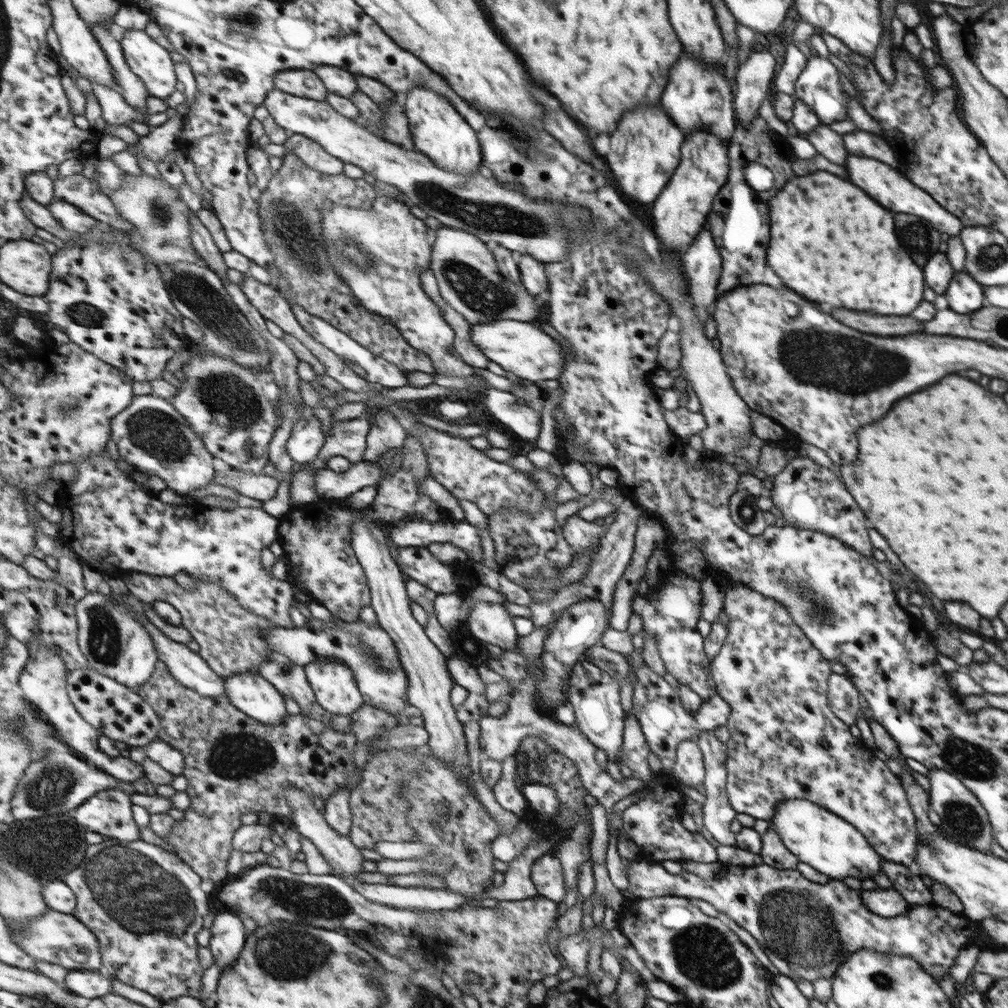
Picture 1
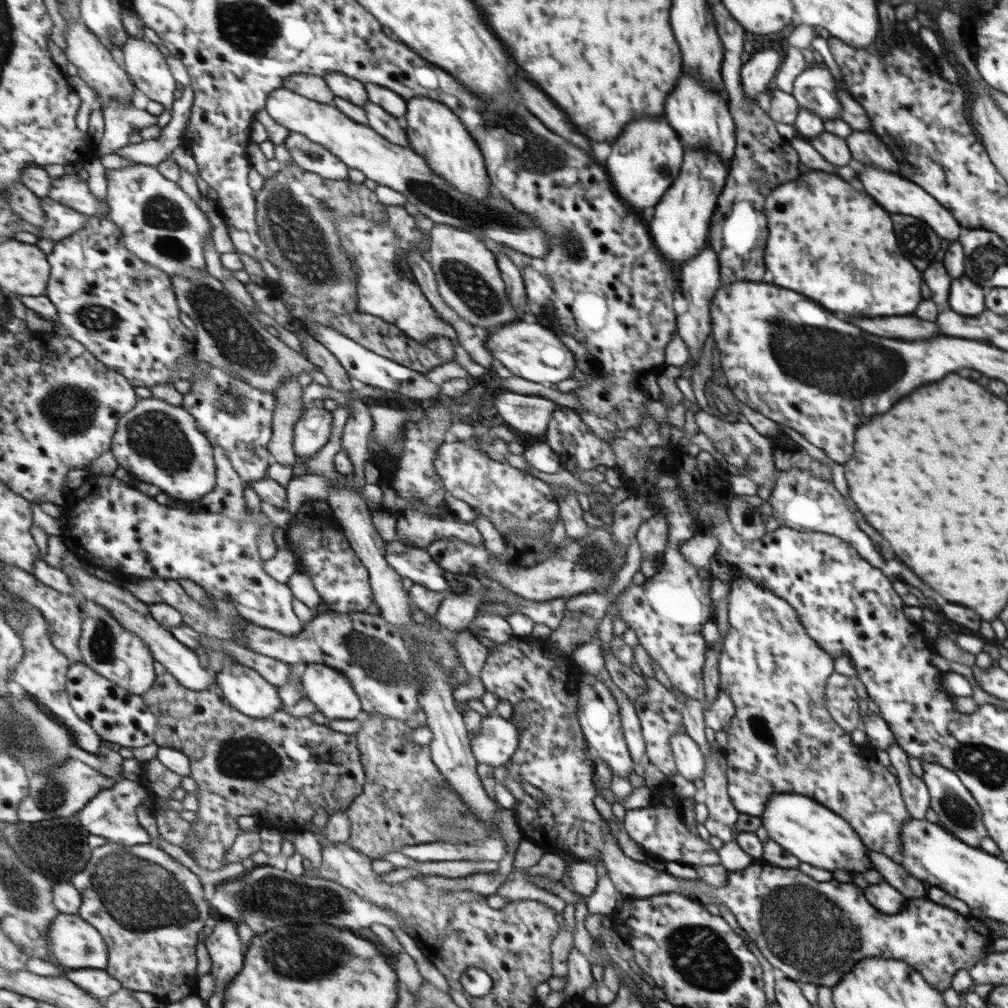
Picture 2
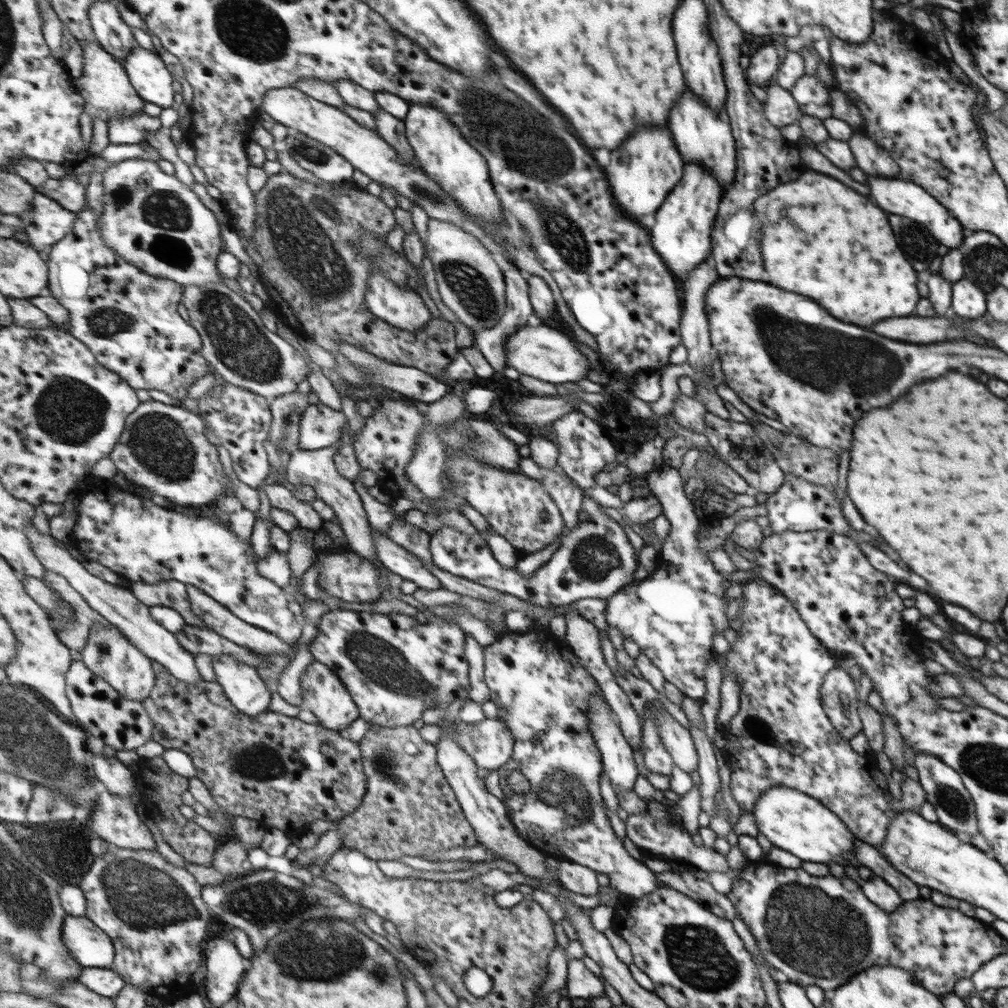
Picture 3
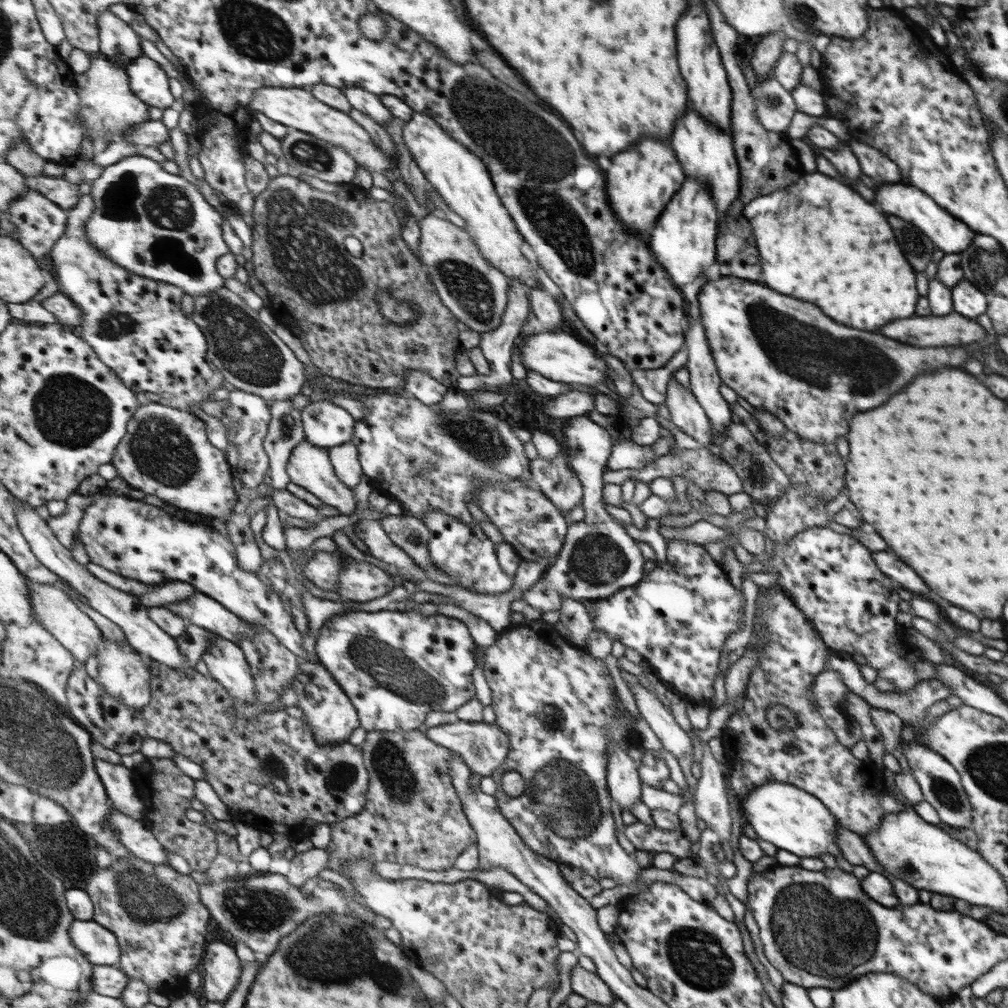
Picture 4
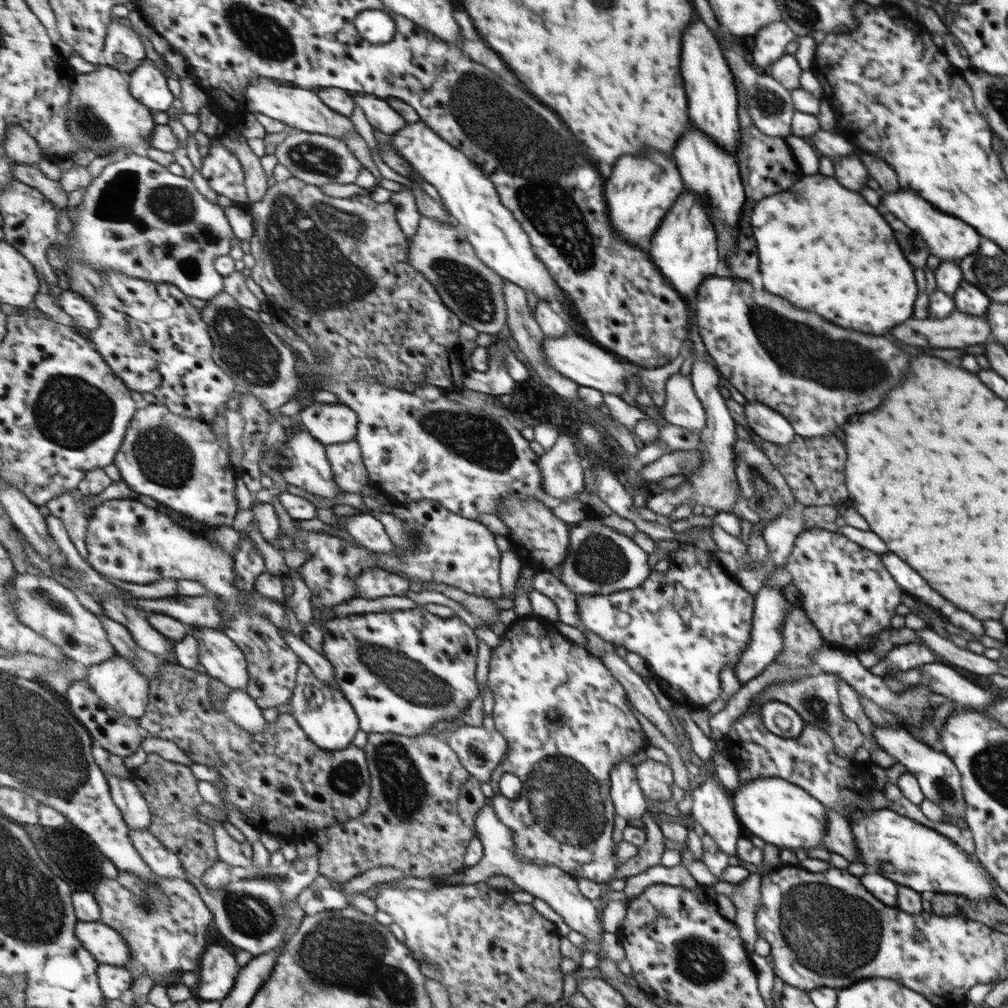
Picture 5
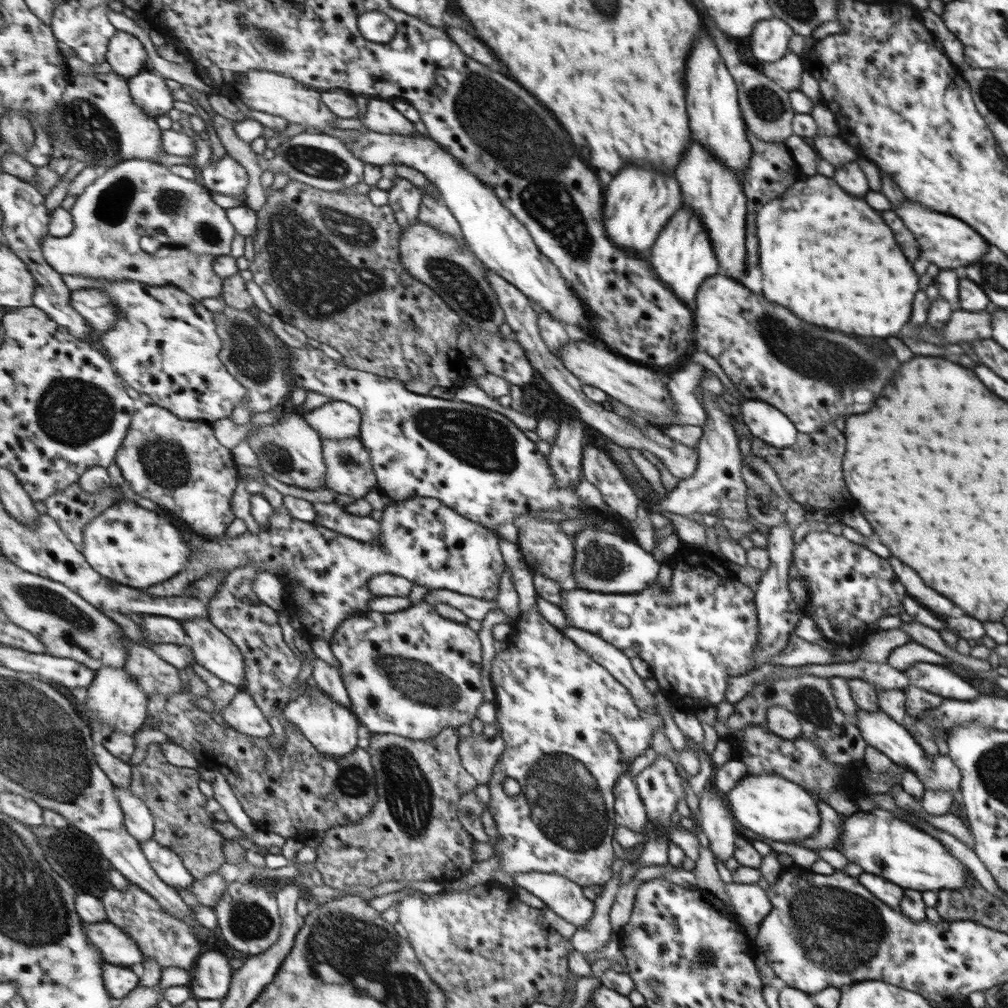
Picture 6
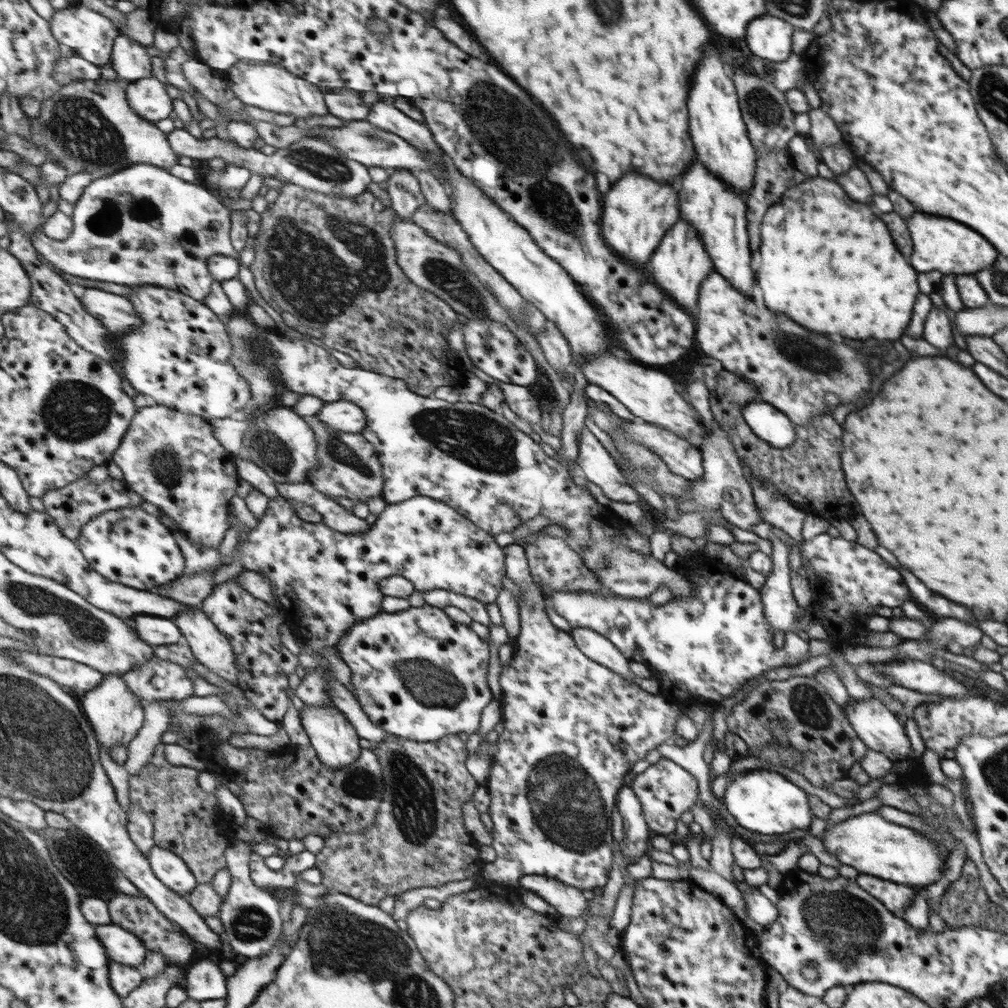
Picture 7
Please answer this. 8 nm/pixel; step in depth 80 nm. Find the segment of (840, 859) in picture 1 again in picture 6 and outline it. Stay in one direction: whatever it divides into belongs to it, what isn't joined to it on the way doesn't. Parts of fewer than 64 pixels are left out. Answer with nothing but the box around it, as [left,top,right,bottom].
[726,774,820,842]

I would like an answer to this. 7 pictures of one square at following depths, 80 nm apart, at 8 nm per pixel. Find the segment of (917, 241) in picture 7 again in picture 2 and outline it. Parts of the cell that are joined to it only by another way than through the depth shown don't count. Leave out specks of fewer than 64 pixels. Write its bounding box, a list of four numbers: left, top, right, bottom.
[859,168,963,243]

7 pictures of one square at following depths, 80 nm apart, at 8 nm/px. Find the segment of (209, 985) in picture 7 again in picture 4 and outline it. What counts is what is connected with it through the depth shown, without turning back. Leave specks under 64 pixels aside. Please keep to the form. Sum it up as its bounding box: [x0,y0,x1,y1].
[201,941,244,1003]

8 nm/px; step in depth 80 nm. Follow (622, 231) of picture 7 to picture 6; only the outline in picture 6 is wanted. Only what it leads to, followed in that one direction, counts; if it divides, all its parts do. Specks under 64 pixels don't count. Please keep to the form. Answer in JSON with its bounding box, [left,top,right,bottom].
[604,164,682,255]

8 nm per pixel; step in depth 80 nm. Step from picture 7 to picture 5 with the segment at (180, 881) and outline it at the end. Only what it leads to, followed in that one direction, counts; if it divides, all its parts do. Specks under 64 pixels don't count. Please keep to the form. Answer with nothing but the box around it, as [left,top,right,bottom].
[130,828,187,878]

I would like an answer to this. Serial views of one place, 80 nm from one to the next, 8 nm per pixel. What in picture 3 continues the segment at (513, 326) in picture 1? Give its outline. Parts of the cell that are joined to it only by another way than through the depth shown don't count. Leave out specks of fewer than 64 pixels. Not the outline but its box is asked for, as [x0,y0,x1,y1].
[506,324,589,384]

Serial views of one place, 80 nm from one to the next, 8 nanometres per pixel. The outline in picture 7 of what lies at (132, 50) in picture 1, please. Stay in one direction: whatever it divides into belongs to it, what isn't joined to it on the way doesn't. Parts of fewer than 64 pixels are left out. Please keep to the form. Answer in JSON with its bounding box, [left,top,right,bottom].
[127,76,174,123]

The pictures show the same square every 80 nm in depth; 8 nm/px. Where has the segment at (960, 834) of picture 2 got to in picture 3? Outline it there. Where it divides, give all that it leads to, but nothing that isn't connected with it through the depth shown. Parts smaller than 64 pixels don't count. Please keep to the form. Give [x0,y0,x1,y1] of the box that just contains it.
[913,752,978,838]

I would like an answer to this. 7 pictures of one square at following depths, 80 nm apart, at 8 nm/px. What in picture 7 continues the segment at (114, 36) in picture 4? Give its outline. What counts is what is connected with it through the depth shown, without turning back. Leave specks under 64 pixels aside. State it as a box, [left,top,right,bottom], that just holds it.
[112,34,153,82]

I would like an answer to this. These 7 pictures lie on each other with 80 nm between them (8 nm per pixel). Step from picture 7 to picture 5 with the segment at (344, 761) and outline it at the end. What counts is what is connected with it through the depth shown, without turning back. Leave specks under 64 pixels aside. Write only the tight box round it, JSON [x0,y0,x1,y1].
[290,662,360,751]

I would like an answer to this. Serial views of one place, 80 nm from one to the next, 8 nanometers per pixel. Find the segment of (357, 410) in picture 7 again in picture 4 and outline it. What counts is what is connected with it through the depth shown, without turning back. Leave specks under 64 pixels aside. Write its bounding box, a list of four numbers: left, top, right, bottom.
[302,397,358,449]

